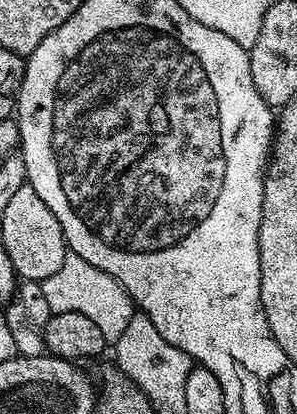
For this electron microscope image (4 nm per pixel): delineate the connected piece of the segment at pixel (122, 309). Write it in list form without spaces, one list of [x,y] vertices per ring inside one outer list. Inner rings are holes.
[[[68,252],[58,272],[41,281],[44,297],[51,313],[82,312],[96,323],[108,344],[120,338],[126,325],[136,313],[134,299],[118,281],[102,269],[96,269],[75,253]]]

